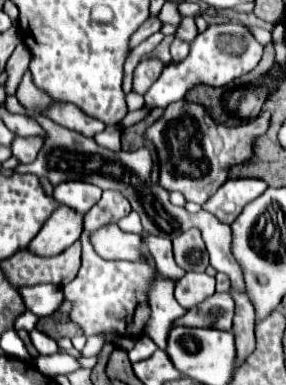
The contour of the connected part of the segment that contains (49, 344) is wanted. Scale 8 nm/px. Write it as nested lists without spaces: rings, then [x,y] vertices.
[[[33,329],[29,335],[31,335],[31,341],[33,341],[35,349],[41,355],[55,355],[55,353],[59,353],[59,345],[51,337],[47,337],[45,333],[41,333],[39,329]]]

